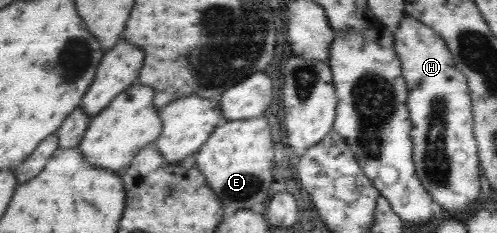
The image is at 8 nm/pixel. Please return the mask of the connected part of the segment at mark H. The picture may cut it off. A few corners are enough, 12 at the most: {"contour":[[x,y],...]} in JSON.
{"contour":[[405,17],[416,175],[444,212],[479,202],[468,79],[444,39]]}

